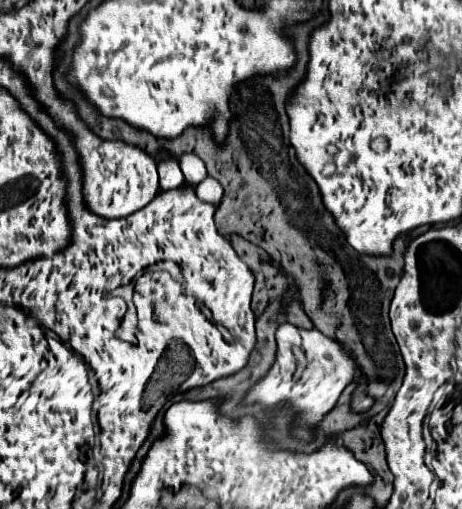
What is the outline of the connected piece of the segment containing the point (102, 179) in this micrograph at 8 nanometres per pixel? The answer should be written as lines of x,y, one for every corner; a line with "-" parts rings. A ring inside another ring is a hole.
91,129
73,137
83,171
83,201
85,207
105,219
127,217
143,209
159,193
157,161
145,151
137,151
127,143
103,143

